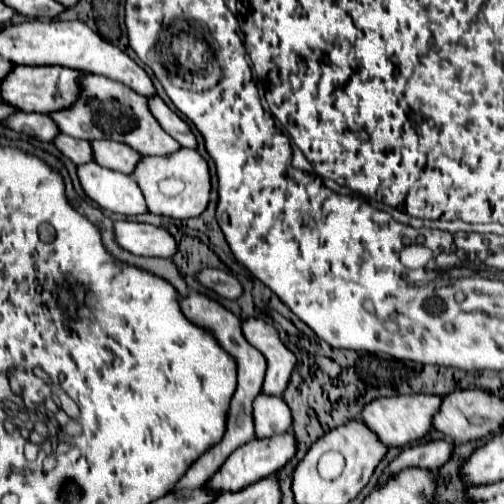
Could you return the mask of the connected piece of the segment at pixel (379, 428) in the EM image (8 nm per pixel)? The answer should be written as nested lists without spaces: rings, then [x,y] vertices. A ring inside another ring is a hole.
[[[410,394],[410,396],[392,396],[392,398],[378,398],[364,406],[362,422],[378,436],[382,444],[388,448],[396,446],[402,448],[410,442],[424,438],[432,430],[432,416],[440,408],[440,398],[432,394]]]

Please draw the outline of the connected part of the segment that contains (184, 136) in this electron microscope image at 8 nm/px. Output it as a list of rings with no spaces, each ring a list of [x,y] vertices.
[[[148,96],[148,110],[152,116],[158,120],[158,124],[182,146],[182,148],[196,148],[196,138],[190,132],[190,126],[176,114],[172,112],[162,98],[158,96]]]

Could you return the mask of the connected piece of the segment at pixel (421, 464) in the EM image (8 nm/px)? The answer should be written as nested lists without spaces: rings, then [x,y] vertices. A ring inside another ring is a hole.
[[[436,440],[436,442],[426,442],[418,446],[404,448],[382,472],[378,484],[374,488],[382,488],[392,476],[396,476],[404,468],[422,468],[422,470],[436,470],[440,464],[446,464],[448,456],[452,454],[452,444],[446,440]]]

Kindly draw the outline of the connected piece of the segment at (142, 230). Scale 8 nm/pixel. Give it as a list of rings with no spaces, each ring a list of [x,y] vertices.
[[[114,222],[116,244],[136,256],[170,258],[176,252],[174,238],[164,230],[138,222]]]

